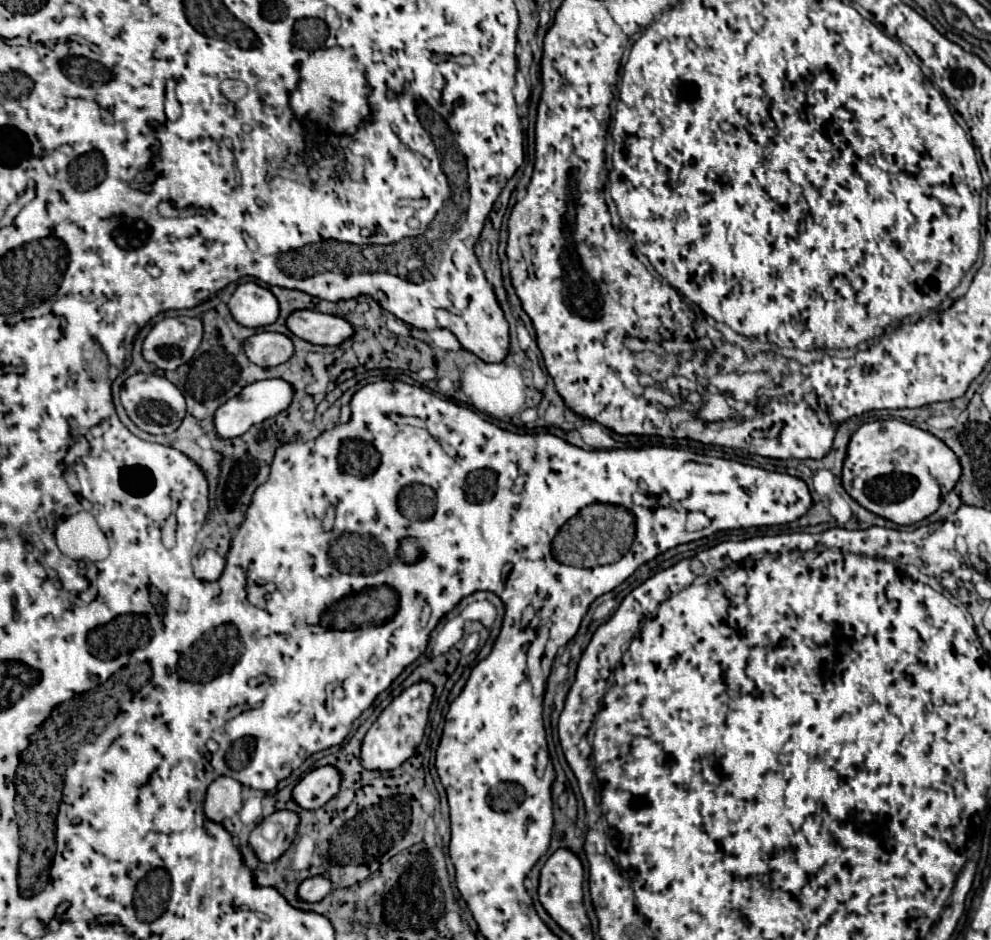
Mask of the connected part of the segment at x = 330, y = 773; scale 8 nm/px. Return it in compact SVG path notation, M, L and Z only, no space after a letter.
M333 765L317 767L309 775L305 775L293 789L293 799L303 809L319 809L331 797L337 795L341 783L341 773Z

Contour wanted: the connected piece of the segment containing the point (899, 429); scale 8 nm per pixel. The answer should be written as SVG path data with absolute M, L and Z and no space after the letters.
M899 419L873 421L859 427L859 431L851 437L847 459L843 465L843 487L845 491L871 513L885 517L897 525L913 525L929 517L937 511L941 497L947 495L961 477L961 463L957 455L935 435L913 427Z

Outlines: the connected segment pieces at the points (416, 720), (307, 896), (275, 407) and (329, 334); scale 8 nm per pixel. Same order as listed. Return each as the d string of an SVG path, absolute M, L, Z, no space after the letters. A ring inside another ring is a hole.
M419 681L407 687L399 697L395 697L389 707L383 709L379 719L371 725L371 729L365 735L363 747L361 747L361 763L365 769L381 769L381 771L391 771L389 767L399 767L403 761L407 761L417 745L423 739L427 719L429 719L429 707L433 701L433 683L429 681Z
M323 875L309 877L299 887L299 897L303 901L321 901L331 891L331 881Z
M265 379L265 381L255 381L247 385L241 395L229 399L225 405L221 405L215 413L215 429L219 435L243 435L251 425L263 423L269 417L279 415L291 405L293 399L293 385L287 383L285 379Z
M311 309L293 311L287 319L287 327L313 345L341 345L353 337L353 327L349 321Z

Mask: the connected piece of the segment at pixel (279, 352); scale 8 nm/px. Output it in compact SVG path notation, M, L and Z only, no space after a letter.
M261 331L251 335L245 341L245 353L249 361L261 367L275 367L291 359L293 355L293 341L283 335L283 333L271 333L271 331Z

